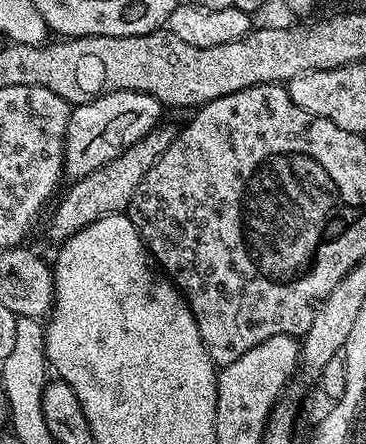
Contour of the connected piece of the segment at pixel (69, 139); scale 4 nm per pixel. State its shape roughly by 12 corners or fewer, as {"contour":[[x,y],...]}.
{"contour":[[112,92],[69,113],[64,175],[86,176],[162,123],[151,94]]}

